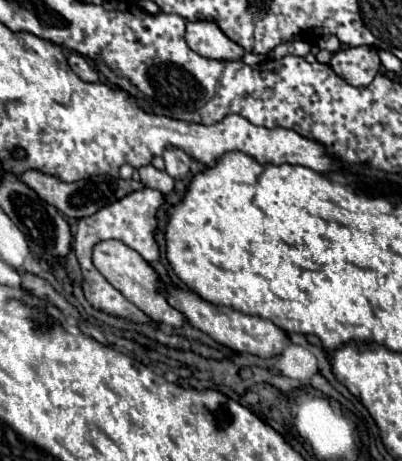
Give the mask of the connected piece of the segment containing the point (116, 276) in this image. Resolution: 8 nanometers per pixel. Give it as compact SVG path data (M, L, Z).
M103 241L95 245L93 249L93 263L101 271L101 275L117 289L121 291L131 303L135 303L145 315L159 323L167 323L171 327L183 327L185 317L181 311L171 307L167 303L167 287L165 281L159 277L159 273L131 247L127 247L121 241Z

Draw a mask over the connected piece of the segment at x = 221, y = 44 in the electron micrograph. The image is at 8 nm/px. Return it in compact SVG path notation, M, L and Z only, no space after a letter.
M187 21L187 45L201 57L215 61L239 61L245 51L211 21Z

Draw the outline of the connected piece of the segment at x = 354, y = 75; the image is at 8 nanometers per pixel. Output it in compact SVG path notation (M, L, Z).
M363 45L333 53L329 65L349 85L369 85L373 77L379 73L381 61L377 49Z

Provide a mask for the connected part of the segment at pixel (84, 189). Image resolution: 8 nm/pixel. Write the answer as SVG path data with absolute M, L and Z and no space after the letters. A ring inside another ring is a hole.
M25 171L21 175L21 181L27 183L43 201L47 201L49 205L57 207L63 215L67 217L75 217L75 219L81 219L81 217L89 217L93 213L97 213L101 207L113 203L113 201L119 201L121 197L129 195L131 189L137 191L141 189L143 185L139 181L125 181L125 179L113 179L111 175L97 175L97 177L91 177L91 179L83 179L83 181L77 181L77 183L63 183L51 175L45 175L41 171Z

